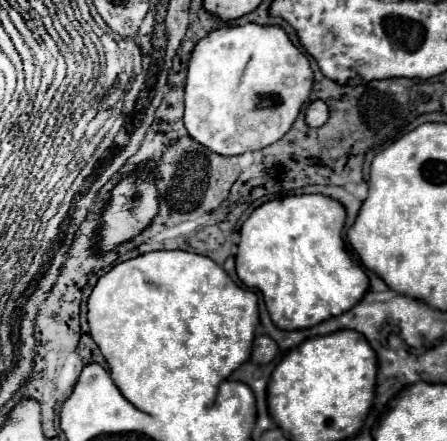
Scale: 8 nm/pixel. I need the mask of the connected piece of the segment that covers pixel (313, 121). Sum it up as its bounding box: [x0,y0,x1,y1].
[306,101,328,127]

